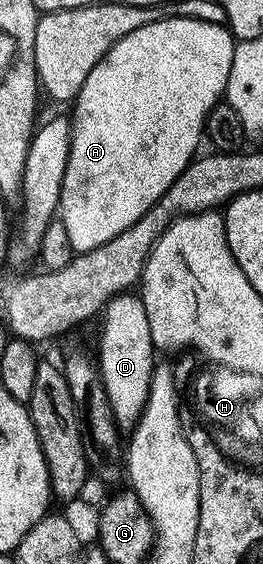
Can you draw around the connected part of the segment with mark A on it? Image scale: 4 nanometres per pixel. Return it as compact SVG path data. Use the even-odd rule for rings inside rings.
M159 19L150 25L142 25L142 29L134 29L134 33L126 33L112 46L112 50L98 61L98 65L86 77L86 81L80 89L79 101L73 102L72 115L70 114L70 132L68 160L66 171L60 189L60 206L58 208L59 222L66 225L66 233L70 236L70 245L73 252L89 251L106 241L110 237L118 237L122 229L130 229L138 217L142 217L157 203L170 189L170 185L176 178L188 168L194 156L197 154L196 146L200 143L200 137L205 134L205 119L212 107L221 102L227 89L227 78L230 77L231 62L234 58L236 43L234 36L227 26L219 27L206 21L194 21L193 19Z

